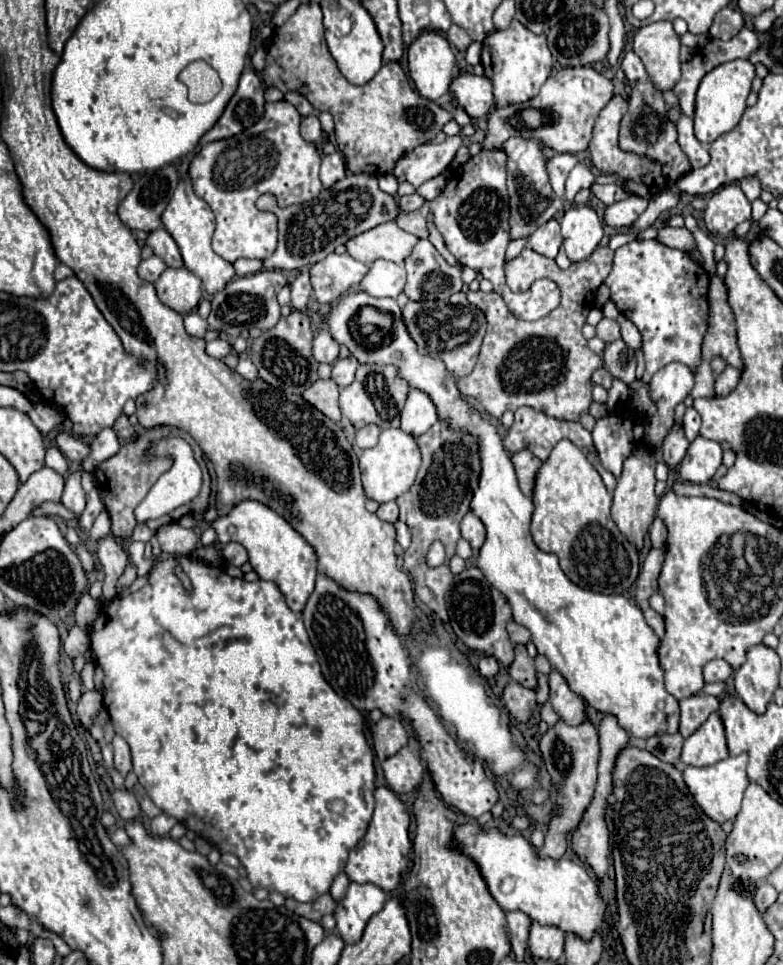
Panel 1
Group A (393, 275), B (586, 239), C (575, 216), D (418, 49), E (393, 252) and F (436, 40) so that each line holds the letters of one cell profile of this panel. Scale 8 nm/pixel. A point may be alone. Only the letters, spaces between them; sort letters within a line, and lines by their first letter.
A
B C
D F
E

